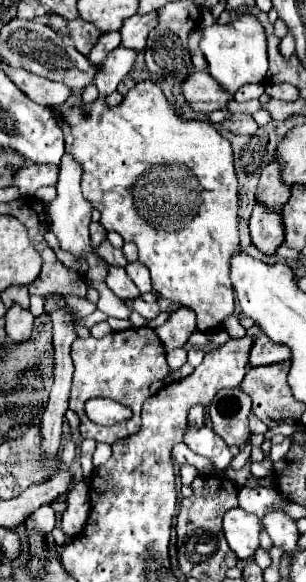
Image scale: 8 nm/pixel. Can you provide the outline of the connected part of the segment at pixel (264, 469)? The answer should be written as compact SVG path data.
M270 460L251 463L251 474L256 477L264 477L273 473L273 463Z

